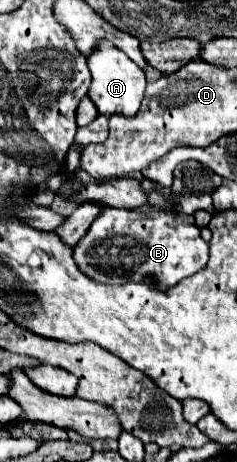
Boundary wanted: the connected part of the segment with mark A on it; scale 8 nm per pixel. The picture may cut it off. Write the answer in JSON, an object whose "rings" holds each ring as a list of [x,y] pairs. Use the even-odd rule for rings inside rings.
{"rings":[[[99,41],[95,51],[87,57],[87,65],[91,71],[91,85],[89,85],[89,97],[99,109],[101,115],[115,115],[123,113],[127,117],[133,117],[139,107],[145,93],[145,73],[141,67],[137,67],[121,49],[117,49],[111,41]]]}

